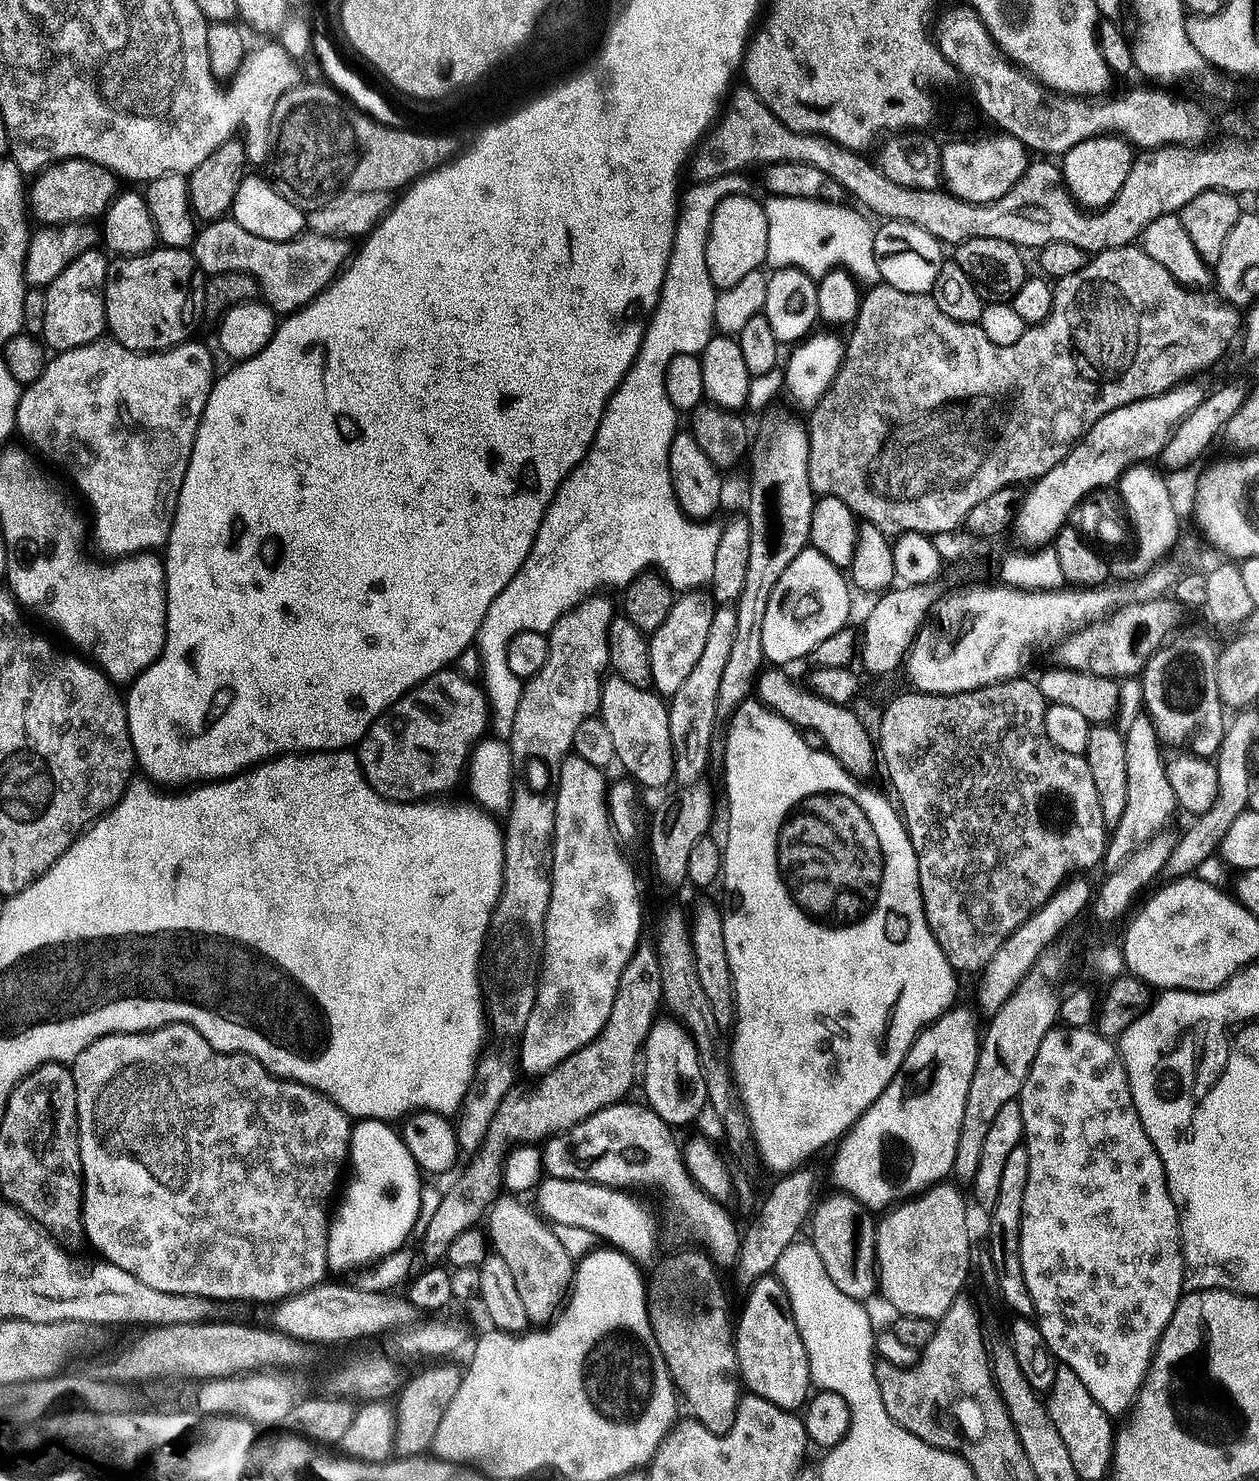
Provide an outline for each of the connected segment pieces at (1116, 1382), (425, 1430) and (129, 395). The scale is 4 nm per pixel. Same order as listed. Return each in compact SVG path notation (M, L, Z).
M1060 1026L1046 1034L1046 1042L1042 1042L1038 1058L1034 1058L1030 1078L1026 1078L1026 1086L1019 1101L1022 1106L1024 1139L1030 1154L1030 1182L1026 1182L1026 1202L1022 1202L1020 1269L1024 1275L1026 1290L1030 1290L1030 1298L1034 1298L1035 1319L1046 1338L1046 1343L1050 1345L1050 1350L1054 1350L1057 1361L1063 1367L1074 1370L1078 1378L1082 1378L1082 1386L1090 1390L1090 1398L1098 1402L1104 1415L1113 1418L1127 1417L1140 1396L1140 1391L1144 1389L1144 1379L1148 1377L1152 1355L1160 1345L1166 1326L1170 1326L1170 1318L1174 1318L1174 1310L1178 1310L1181 1296L1186 1292L1184 1254L1183 1251L1177 1250L1178 1241L1181 1239L1180 1212L1168 1189L1163 1160L1154 1142L1147 1136L1146 1128L1135 1108L1128 1071L1119 1047L1113 1041L1100 1036L1091 1027L1069 1030Z
M436 1362L425 1372L409 1379L398 1393L396 1409L396 1445L394 1452L401 1460L415 1460L423 1457L431 1449L434 1434L438 1434L438 1426L442 1426L442 1418L446 1418L446 1410L454 1403L454 1398L464 1381L464 1372L456 1362Z
M105 338L95 340L90 346L82 346L78 350L53 355L48 365L44 367L42 378L38 378L38 382L29 384L23 389L20 405L16 411L16 426L19 435L24 435L46 459L53 460L60 468L65 468L72 475L77 490L92 503L92 512L96 515L96 544L100 547L102 555L112 556L111 558L127 558L152 554L167 545L168 536L172 532L172 518L176 514L176 505L180 503L182 482L186 482L186 470L190 466L196 435L217 379L216 360L212 357L211 350L204 344L189 342L181 344L179 348L174 348L170 352L145 354L131 352L117 340Z

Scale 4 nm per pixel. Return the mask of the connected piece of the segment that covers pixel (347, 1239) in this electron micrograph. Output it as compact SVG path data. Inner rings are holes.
M361 1120L353 1127L350 1175L347 1177L346 1187L339 1197L338 1207L331 1217L328 1230L329 1273L350 1272L352 1274L357 1270L367 1269L394 1255L408 1244L407 1240L413 1239L415 1224L423 1209L425 1177L414 1162L414 1154L410 1154L403 1135L392 1128L395 1127L391 1123L382 1120Z

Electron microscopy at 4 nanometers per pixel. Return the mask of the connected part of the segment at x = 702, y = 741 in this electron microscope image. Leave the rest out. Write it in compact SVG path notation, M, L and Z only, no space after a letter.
M720 606L713 611L710 622L710 635L706 637L706 650L702 650L702 659L694 666L694 674L686 678L686 686L671 697L668 713L670 714L670 732L676 755L675 783L680 786L698 784L705 779L704 771L710 768L712 739L718 733L716 707L722 685L722 676L726 673L730 653L733 652L737 637L737 609L732 606Z

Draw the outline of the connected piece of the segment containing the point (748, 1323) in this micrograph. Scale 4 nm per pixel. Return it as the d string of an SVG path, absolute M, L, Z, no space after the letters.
M771 1274L747 1289L746 1296L748 1301L738 1312L738 1323L735 1325L736 1352L743 1387L751 1395L766 1398L766 1402L782 1410L799 1413L813 1395L814 1385L806 1346L794 1322L790 1294L786 1294L782 1282Z

